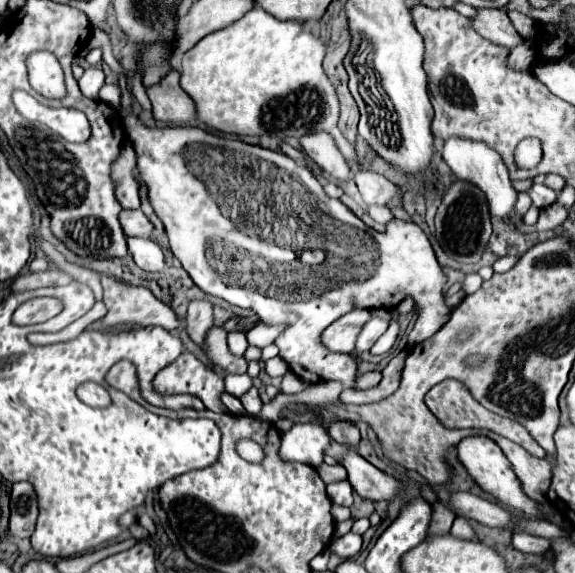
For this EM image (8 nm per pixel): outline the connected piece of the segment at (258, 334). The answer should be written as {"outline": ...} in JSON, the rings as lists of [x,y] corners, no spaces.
{"outline":[[[258,323],[252,329],[246,331],[248,343],[256,345],[256,347],[266,347],[270,343],[274,343],[274,339],[286,329],[286,325],[266,325],[266,323]]]}

